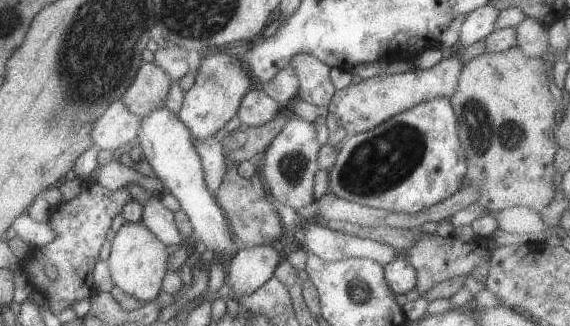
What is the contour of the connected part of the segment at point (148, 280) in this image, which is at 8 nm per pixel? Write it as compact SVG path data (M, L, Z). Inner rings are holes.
M141 220L135 224L125 221L119 230L113 234L109 256L106 259L112 286L117 286L125 294L133 296L137 302L153 301L160 291L167 270L167 257L166 245L159 242L143 226Z

